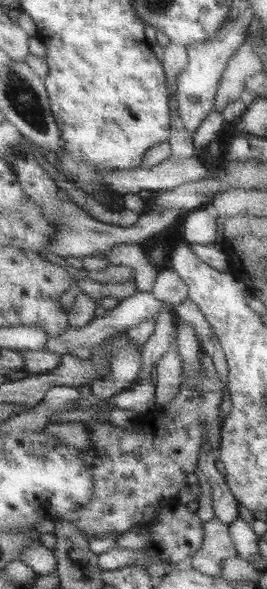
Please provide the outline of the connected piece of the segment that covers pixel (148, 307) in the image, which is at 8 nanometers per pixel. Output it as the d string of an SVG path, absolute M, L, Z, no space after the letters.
M137 291L131 296L121 299L120 303L110 311L102 312L100 308L97 308L93 320L90 320L87 326L79 329L70 326L61 336L49 336L44 350L62 354L63 356L68 352L69 347L84 346L92 349L94 346L102 344L106 338L113 336L116 332L120 332L120 330L125 331L136 324L141 324L150 316L156 319L159 316L159 312L161 312L161 308L163 308L163 301L160 301L152 292Z

